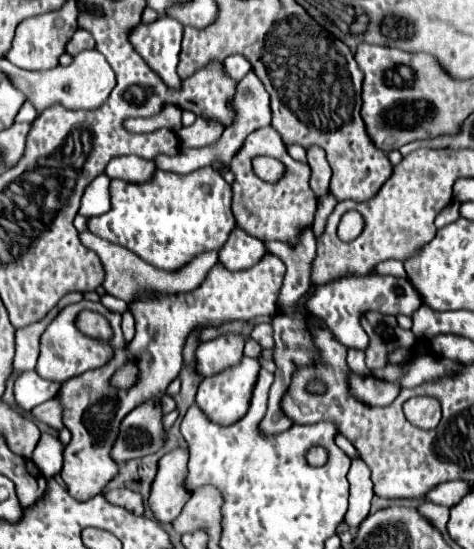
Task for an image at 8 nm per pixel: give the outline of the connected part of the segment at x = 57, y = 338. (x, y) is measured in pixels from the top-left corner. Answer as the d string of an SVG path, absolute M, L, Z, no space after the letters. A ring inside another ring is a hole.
M79 301L79 303L73 303L73 305L67 305L63 311L59 311L59 315L51 321L51 325L45 329L45 333L41 335L41 355L39 355L39 361L37 361L37 367L35 371L43 377L43 379L49 379L49 381L57 381L57 383L63 383L67 379L73 379L81 373L85 373L87 369L97 369L97 367L103 367L109 363L109 359L113 357L113 351L115 349L123 349L125 347L125 339L123 339L123 333L121 333L121 315L113 313L113 311L107 311L101 303L93 303L93 301ZM83 309L91 309L91 311L97 311L101 313L103 317L107 317L107 321L111 323L113 327L113 337L109 341L99 341L99 339L93 339L93 337L85 337L77 327L75 327L75 319L77 315L83 311Z

